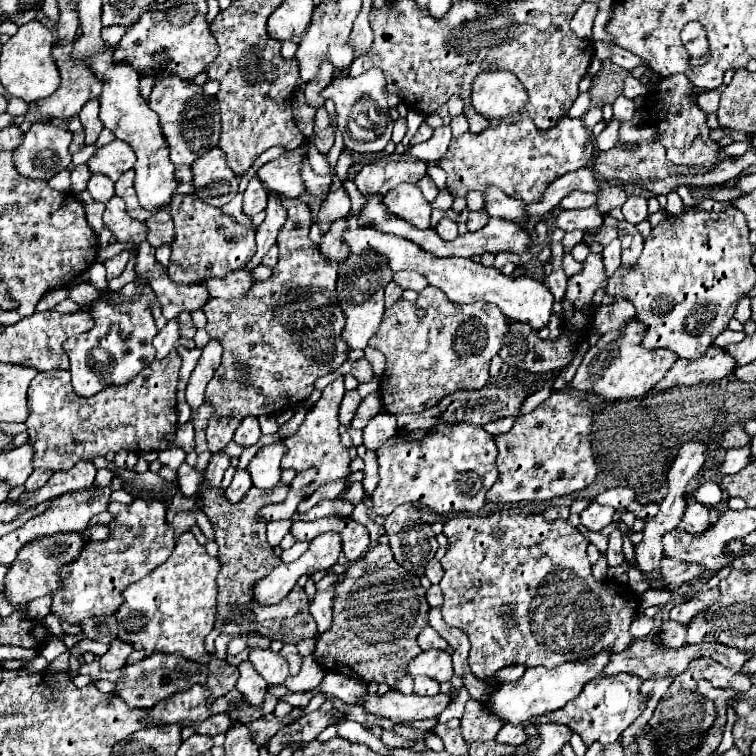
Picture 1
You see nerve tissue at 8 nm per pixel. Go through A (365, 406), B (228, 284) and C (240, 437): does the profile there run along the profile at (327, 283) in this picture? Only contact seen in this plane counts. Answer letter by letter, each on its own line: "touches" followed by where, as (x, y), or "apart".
A: apart
B: touches (235, 298)
C: touches (239, 424)

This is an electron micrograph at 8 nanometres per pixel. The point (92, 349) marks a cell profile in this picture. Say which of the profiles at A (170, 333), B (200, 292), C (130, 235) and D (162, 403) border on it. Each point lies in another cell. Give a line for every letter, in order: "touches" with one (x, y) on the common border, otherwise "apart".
A: touches (152, 343)
B: touches (150, 287)
C: apart
D: touches (104, 387)

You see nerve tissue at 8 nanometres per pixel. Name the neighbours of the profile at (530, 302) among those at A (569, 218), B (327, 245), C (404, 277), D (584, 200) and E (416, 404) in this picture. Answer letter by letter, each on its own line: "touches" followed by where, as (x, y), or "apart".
A: apart
B: touches (342, 241)
C: touches (415, 271)
D: apart
E: touches (468, 303)

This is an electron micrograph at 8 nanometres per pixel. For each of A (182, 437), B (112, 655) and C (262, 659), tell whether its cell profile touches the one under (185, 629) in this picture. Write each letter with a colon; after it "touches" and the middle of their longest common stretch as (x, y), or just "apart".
A: apart
B: touches (126, 642)
C: apart

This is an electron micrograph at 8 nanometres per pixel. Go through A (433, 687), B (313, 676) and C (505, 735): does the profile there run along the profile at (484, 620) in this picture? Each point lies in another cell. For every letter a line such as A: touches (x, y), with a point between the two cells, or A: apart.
A: apart
B: apart
C: apart

